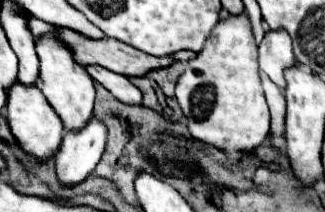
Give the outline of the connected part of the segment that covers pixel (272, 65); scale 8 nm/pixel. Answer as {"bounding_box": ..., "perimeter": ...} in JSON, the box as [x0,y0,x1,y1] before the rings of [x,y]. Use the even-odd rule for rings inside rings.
{"bounding_box":[258,31,296,89],"perimeter":[[[268,31],[258,49],[258,63],[260,69],[270,77],[270,81],[274,81],[280,89],[284,89],[286,87],[284,71],[296,65],[290,35],[282,31],[278,33]]]}

